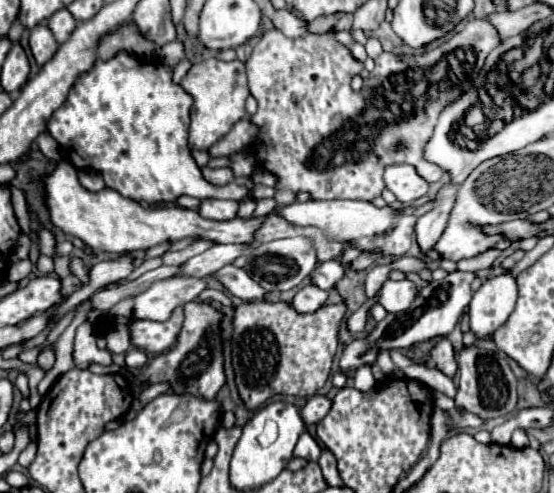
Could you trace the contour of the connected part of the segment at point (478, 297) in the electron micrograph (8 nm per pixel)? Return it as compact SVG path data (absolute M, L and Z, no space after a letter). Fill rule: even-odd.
M512 274L494 276L474 292L468 316L470 330L478 340L490 340L492 334L508 320L516 306L518 286Z

